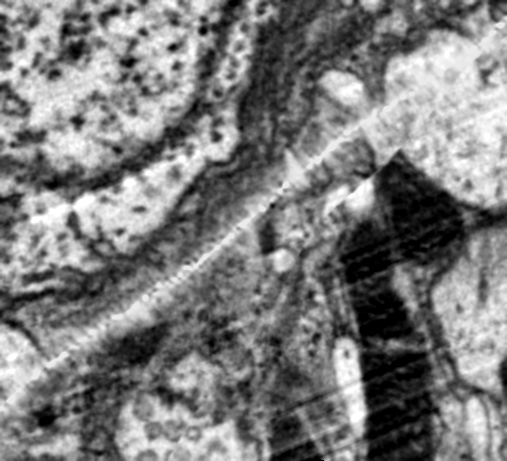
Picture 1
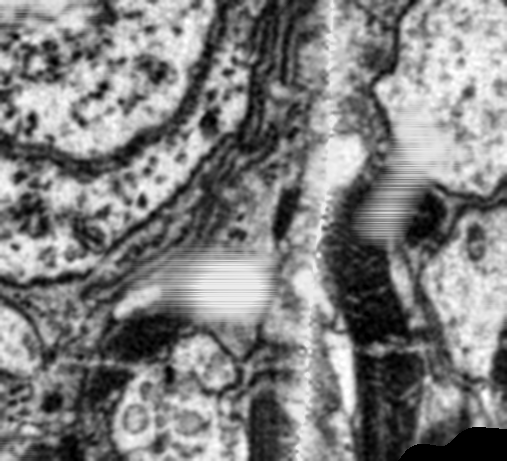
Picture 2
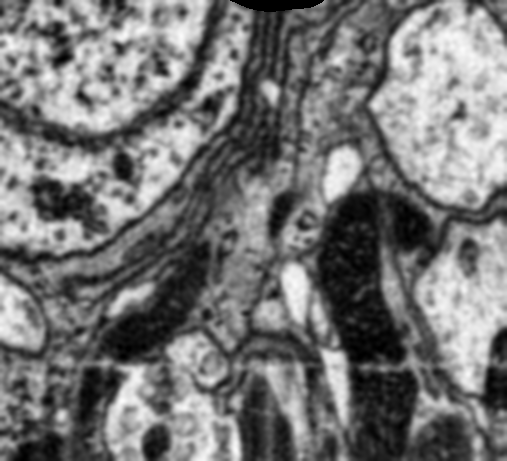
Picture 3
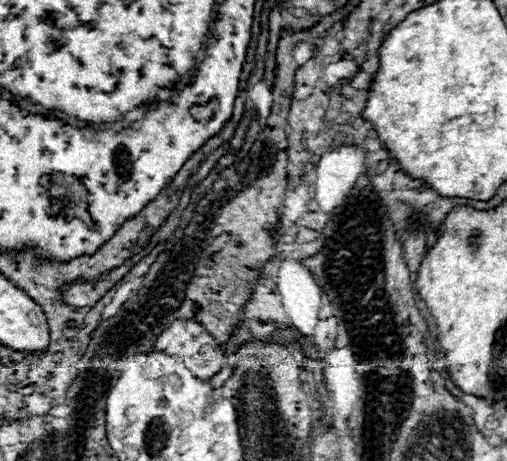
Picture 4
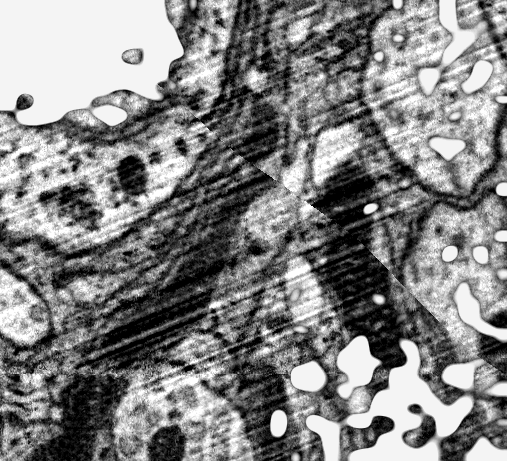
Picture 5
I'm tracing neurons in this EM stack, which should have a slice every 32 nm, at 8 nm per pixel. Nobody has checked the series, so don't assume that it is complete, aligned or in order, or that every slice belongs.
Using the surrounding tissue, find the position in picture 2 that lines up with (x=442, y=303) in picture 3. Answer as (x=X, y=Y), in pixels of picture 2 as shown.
(x=449, y=285)

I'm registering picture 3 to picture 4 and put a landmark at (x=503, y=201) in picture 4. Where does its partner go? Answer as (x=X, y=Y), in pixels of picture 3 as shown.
(x=495, y=208)

